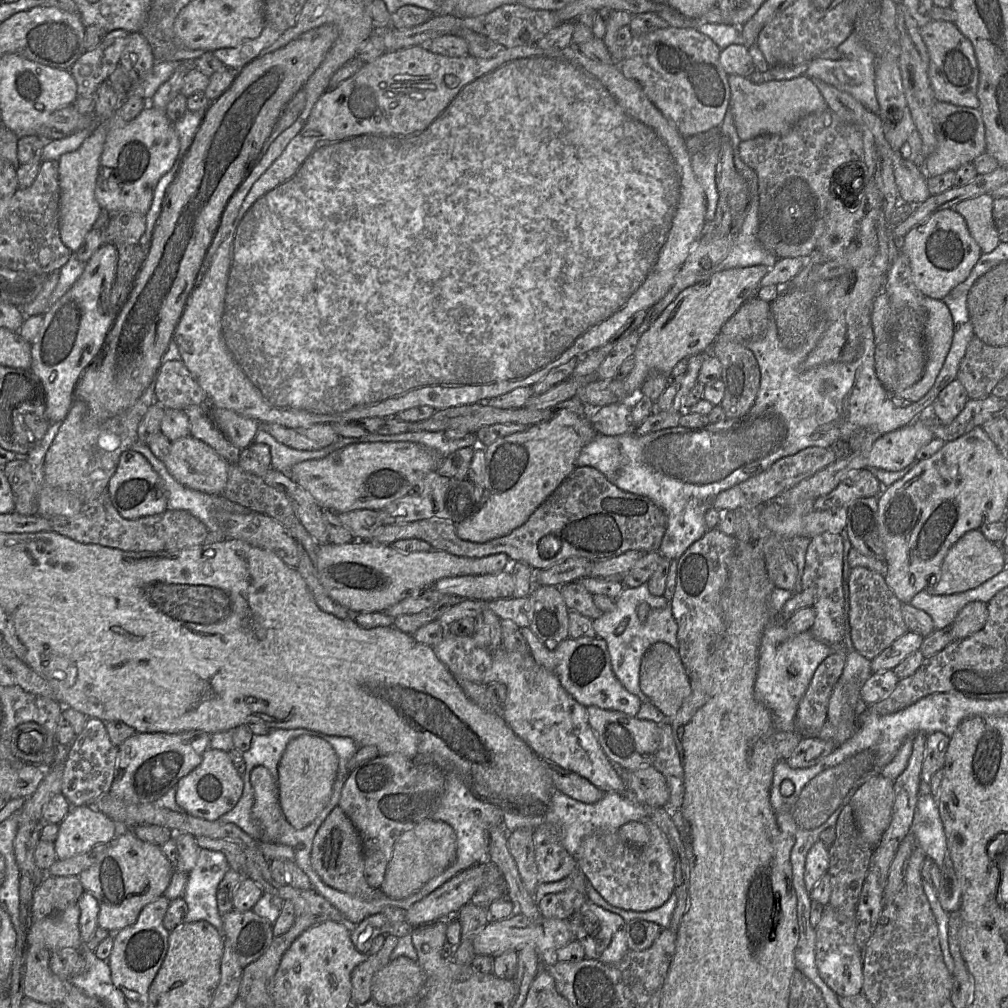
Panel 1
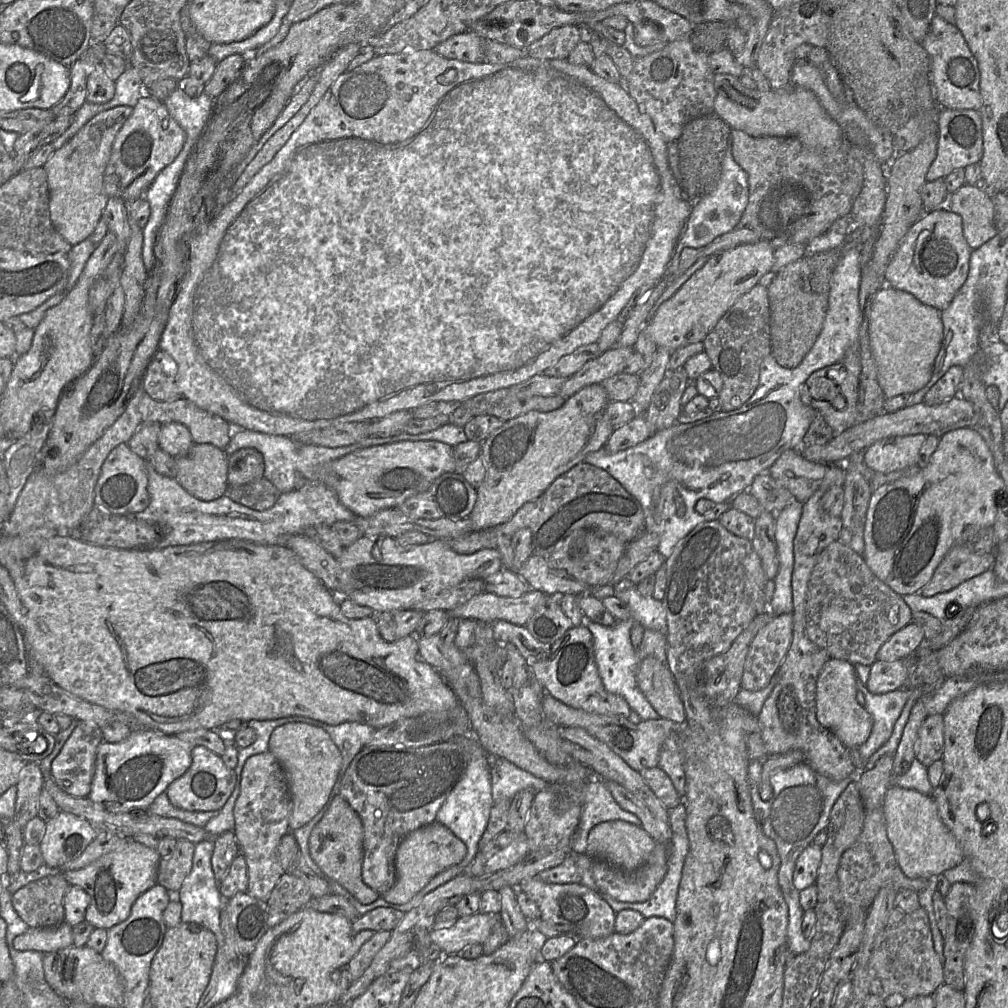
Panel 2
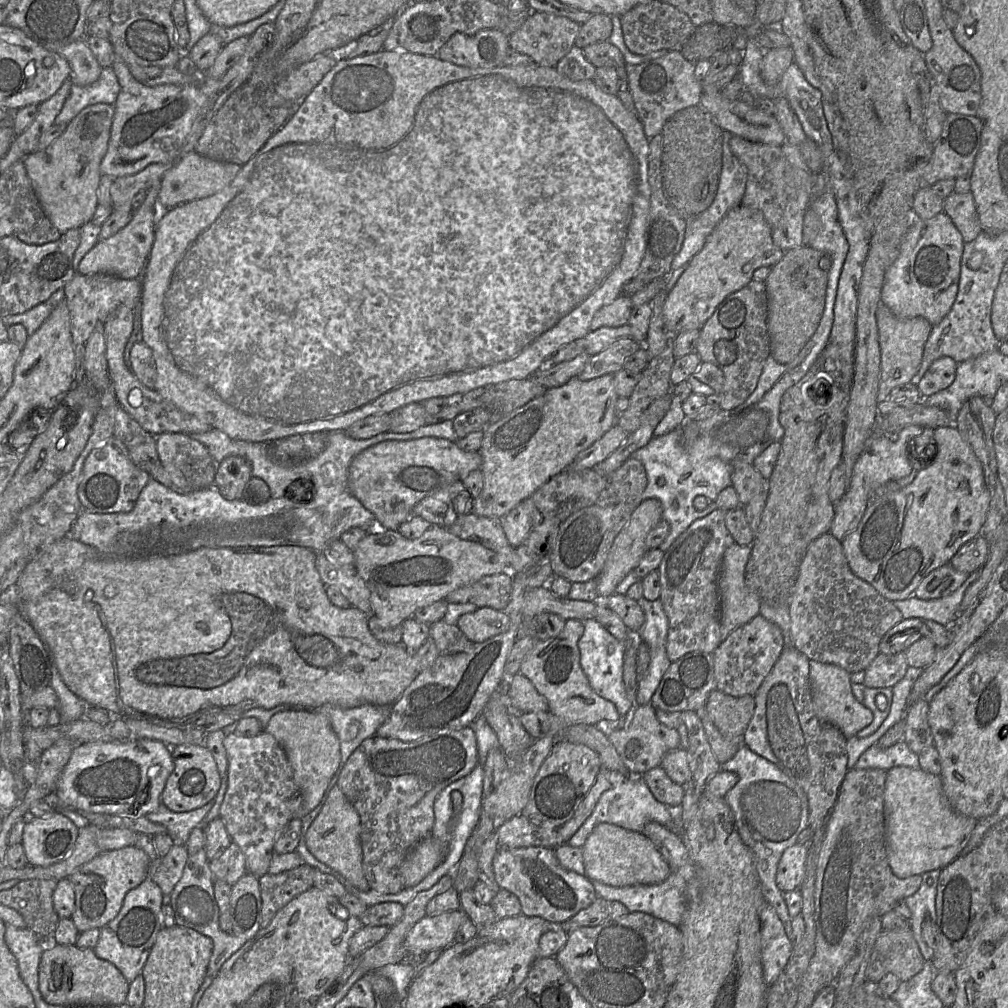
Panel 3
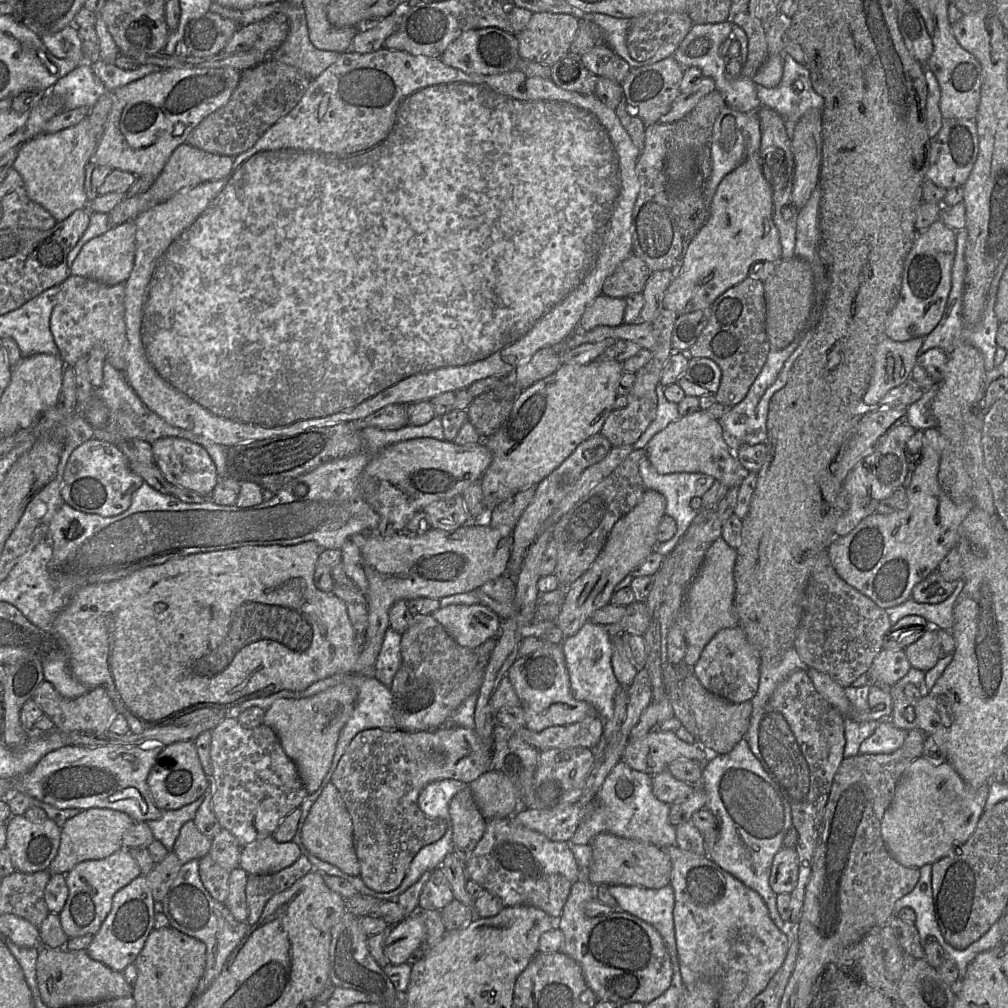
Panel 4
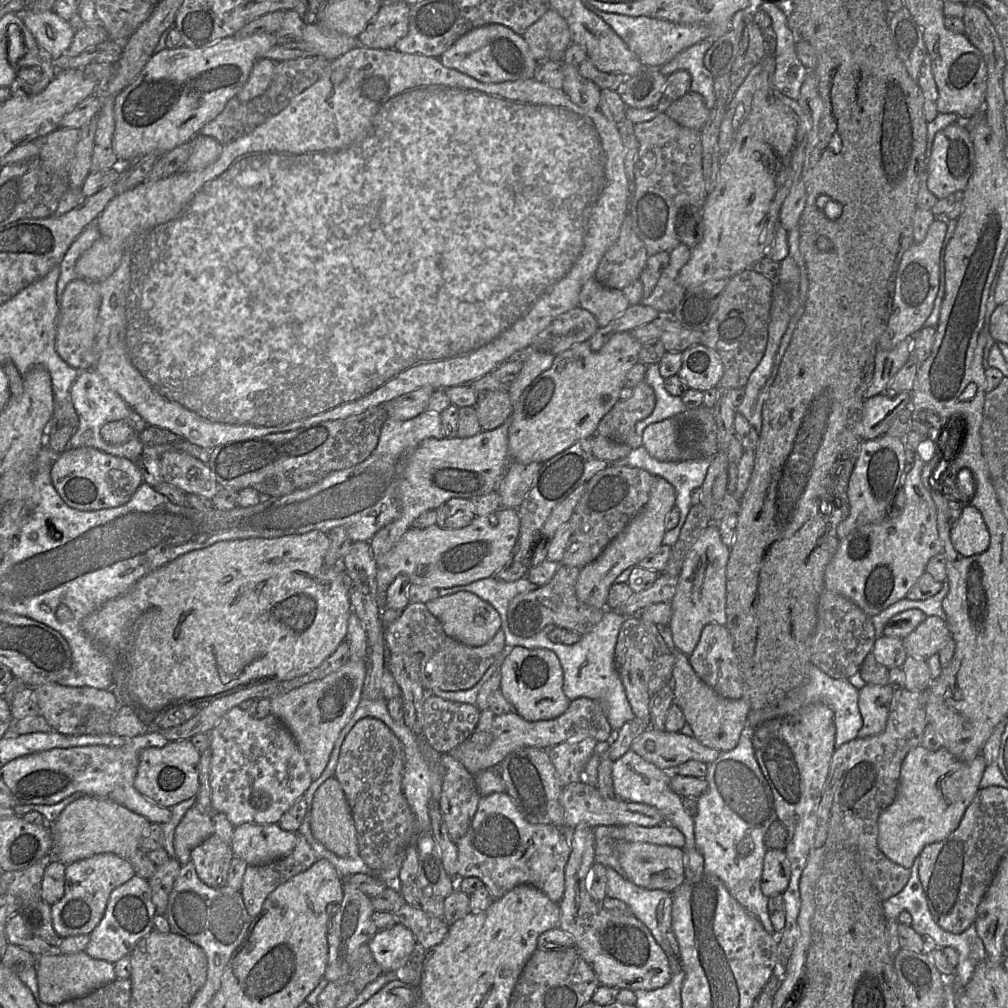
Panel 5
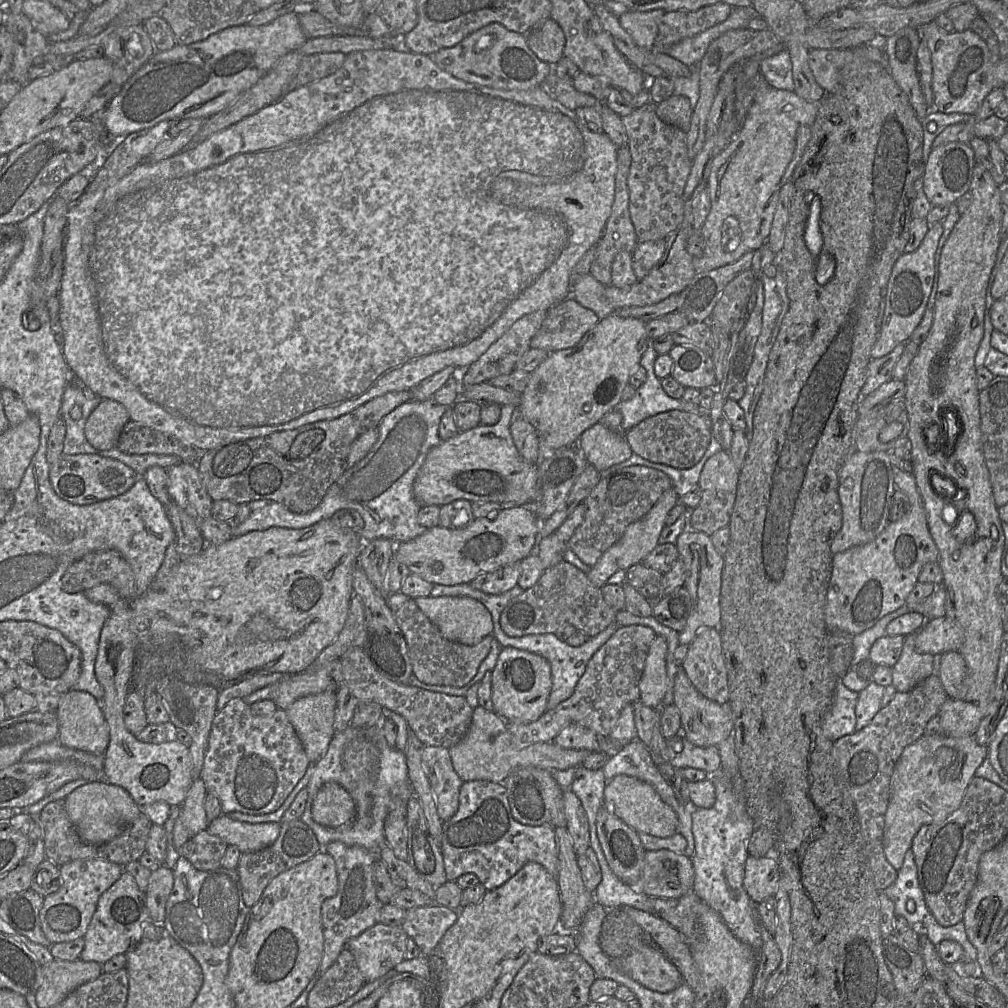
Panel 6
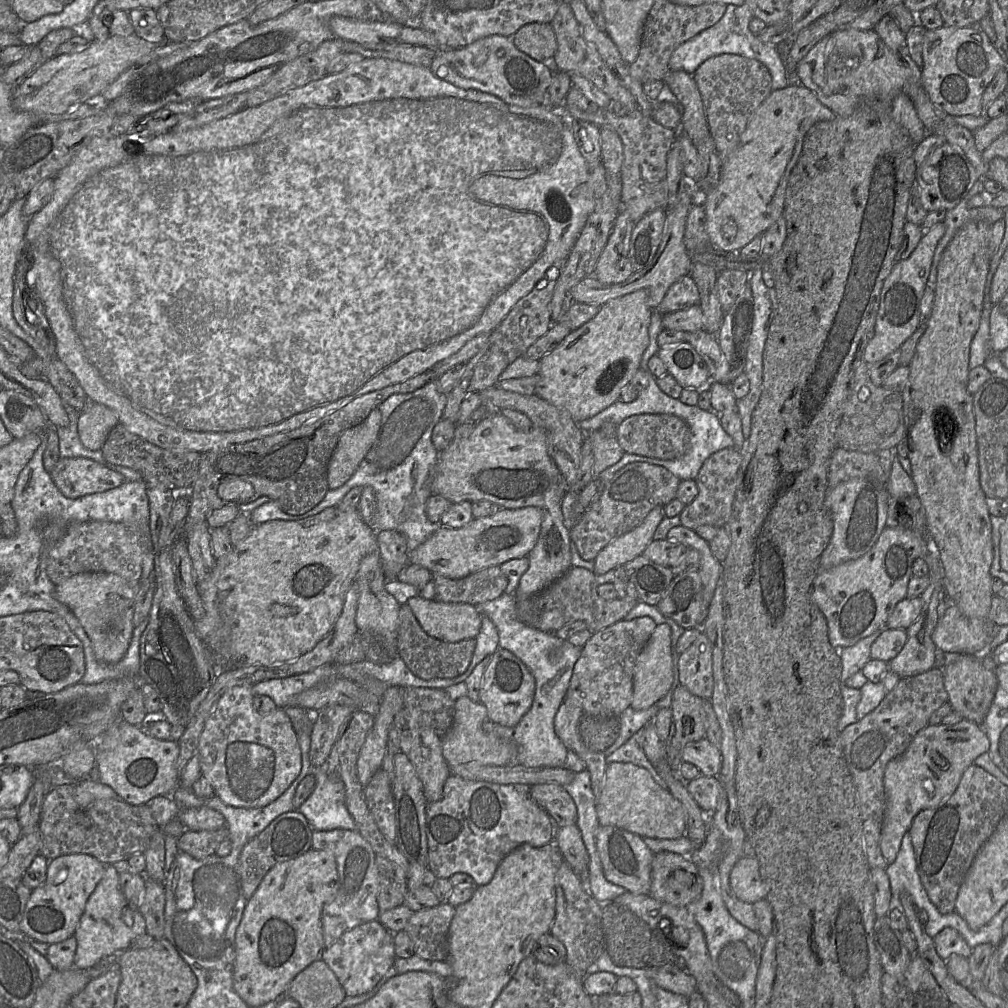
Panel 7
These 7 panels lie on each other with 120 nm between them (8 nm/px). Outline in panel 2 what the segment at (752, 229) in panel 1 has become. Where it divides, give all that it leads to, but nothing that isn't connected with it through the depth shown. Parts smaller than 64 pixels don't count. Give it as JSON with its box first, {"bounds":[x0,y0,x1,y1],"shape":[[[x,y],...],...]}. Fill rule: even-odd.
{"bounds":[649,138,749,321],"shape":[[[729,138],[729,145],[724,155],[722,162],[722,172],[717,183],[717,186],[712,192],[702,197],[697,201],[693,201],[693,207],[690,216],[685,224],[684,230],[682,231],[679,240],[674,248],[671,262],[666,270],[664,279],[666,279],[670,284],[663,291],[663,293],[658,297],[654,305],[649,311],[649,321],[659,308],[659,306],[672,297],[675,292],[700,268],[704,266],[709,257],[698,258],[688,269],[683,270],[679,274],[679,260],[682,251],[685,248],[695,248],[700,249],[706,245],[709,245],[717,237],[730,232],[739,223],[741,216],[748,204],[749,200],[749,182],[748,174],[741,168],[741,166],[734,160],[732,154],[732,145]],[[699,225],[704,225],[707,228],[707,233],[701,238],[697,238],[695,230]],[[683,275],[683,276],[682,276]],[[682,276],[682,277],[681,277]],[[681,277],[681,278],[680,278]],[[680,278],[676,283],[675,281]]]}

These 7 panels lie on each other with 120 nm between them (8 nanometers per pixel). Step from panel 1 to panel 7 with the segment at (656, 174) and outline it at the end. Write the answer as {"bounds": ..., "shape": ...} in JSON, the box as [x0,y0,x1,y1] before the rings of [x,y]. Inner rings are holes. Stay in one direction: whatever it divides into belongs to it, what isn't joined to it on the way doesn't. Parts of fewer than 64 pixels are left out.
{"bounds":[14,58,607,454],"shape":[[[364,58],[339,73],[326,74],[258,106],[244,108],[197,128],[169,131],[153,137],[141,137],[135,133],[110,139],[93,139],[53,178],[54,191],[50,201],[29,218],[25,245],[17,262],[14,281],[25,265],[25,282],[34,299],[43,308],[54,336],[58,359],[75,376],[90,401],[113,410],[118,416],[119,424],[130,433],[160,448],[190,450],[200,454],[293,430],[342,408],[361,395],[429,371],[439,362],[457,353],[472,338],[491,333],[515,304],[534,289],[551,266],[557,261],[567,260],[589,215],[607,189],[605,168],[601,162],[596,166],[589,166],[582,156],[572,130],[573,121],[574,118],[561,106],[551,107],[544,103],[534,107],[509,105],[495,95],[475,89],[463,89],[442,80],[436,77],[429,67],[387,58]],[[149,412],[160,414],[161,423],[153,419]]]}

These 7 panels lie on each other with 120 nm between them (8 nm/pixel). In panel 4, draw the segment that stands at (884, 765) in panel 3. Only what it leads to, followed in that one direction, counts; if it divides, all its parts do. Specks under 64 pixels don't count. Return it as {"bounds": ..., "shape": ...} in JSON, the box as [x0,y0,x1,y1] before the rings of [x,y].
{"bounds":[859,720,906,754],"shape":[[[890,720],[881,723],[874,733],[864,740],[859,754],[891,754],[904,743],[906,731],[894,726]]]}

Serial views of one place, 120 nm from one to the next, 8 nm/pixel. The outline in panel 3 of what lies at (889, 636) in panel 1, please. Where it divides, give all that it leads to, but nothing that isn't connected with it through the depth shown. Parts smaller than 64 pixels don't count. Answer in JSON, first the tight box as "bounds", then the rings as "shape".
{"bounds":[789,533,904,674],"shape":[[[830,533],[808,545],[790,598],[789,614],[794,648],[810,661],[835,664],[850,674],[865,670],[880,653],[883,636],[904,620],[892,601],[852,572],[841,541]]]}

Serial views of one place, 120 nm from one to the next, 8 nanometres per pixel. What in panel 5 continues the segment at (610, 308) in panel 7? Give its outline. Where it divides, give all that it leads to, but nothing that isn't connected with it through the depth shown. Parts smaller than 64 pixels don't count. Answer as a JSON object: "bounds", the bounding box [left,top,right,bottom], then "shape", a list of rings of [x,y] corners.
{"bounds":[508,332,642,463],"shape":[[[620,332],[598,351],[593,351],[587,340],[555,355],[552,366],[525,388],[513,410],[508,433],[510,463],[543,463],[576,442],[595,435],[601,419],[620,399],[626,374],[639,362],[641,349],[642,344],[630,332]]]}

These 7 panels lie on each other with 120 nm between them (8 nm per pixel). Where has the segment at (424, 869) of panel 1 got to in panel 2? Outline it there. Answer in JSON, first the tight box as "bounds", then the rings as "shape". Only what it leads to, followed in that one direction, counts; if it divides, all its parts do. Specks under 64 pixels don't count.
{"bounds":[381,821,466,903],"shape":[[[436,821],[410,832],[401,840],[396,850],[396,882],[381,896],[390,903],[407,903],[436,875],[460,863],[466,851],[466,845],[449,828]]]}

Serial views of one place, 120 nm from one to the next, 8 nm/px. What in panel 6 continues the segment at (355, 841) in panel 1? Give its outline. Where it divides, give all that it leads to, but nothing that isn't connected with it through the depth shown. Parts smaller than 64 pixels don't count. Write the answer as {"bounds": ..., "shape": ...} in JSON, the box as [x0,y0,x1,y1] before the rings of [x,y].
{"bounds":[312,782,355,828],"shape":[[[328,782],[319,789],[312,804],[312,817],[316,823],[337,828],[353,822],[355,815],[355,803],[341,785]]]}

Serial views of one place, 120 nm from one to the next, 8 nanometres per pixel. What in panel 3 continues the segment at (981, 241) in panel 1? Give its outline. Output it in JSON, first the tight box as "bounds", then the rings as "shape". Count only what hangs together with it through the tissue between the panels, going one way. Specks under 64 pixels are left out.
{"bounds":[943,192,983,243],"shape":[[[953,192],[944,199],[943,212],[951,218],[965,243],[975,240],[983,232],[971,192]]]}

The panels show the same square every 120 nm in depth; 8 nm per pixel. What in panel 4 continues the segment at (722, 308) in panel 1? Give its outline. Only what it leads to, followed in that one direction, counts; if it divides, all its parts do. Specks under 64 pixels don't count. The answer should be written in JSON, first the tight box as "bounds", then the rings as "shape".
{"bounds":[663,121,782,315],"shape":[[[755,121],[755,128],[740,131],[746,142],[747,156],[717,187],[709,203],[708,217],[689,243],[681,271],[672,280],[665,293],[663,307],[676,312],[677,315],[711,307],[721,294],[748,276],[749,269],[755,262],[778,262],[782,259],[779,232],[773,221],[772,185],[765,177],[762,165],[760,121]]]}

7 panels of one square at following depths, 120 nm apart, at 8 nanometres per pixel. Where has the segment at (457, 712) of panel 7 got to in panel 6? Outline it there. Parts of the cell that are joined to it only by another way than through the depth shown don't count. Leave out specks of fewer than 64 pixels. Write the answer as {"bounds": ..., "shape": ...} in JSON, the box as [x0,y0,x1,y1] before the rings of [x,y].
{"bounds":[448,706,591,783],"shape":[[[480,706],[473,709],[471,725],[466,735],[448,751],[453,768],[463,782],[490,781],[494,783],[502,783],[509,774],[527,766],[547,770],[576,768],[581,766],[591,753],[587,750],[564,749],[555,742],[515,747],[506,722],[494,711],[488,711]]]}

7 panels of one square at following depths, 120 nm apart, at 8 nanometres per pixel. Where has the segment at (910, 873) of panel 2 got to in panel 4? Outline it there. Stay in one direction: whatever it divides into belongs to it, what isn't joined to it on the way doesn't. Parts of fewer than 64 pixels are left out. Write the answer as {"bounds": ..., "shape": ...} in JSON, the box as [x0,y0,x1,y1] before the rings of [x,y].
{"bounds":[881,756,988,868],"shape":[[[923,756],[913,760],[900,777],[894,796],[881,820],[881,836],[893,859],[907,868],[921,868],[949,855],[965,843],[976,828],[984,811],[988,785],[973,787],[967,784],[946,761],[934,765]]]}

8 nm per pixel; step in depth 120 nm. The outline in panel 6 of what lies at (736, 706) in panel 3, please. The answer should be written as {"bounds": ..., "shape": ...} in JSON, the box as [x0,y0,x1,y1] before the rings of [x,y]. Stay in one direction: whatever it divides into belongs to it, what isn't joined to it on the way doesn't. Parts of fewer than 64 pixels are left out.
{"bounds":[674,667,734,747],"shape":[[[680,667],[674,680],[674,705],[677,707],[685,738],[698,747],[718,746],[733,734],[734,718],[728,704],[719,704],[704,697],[693,686],[685,671]]]}

